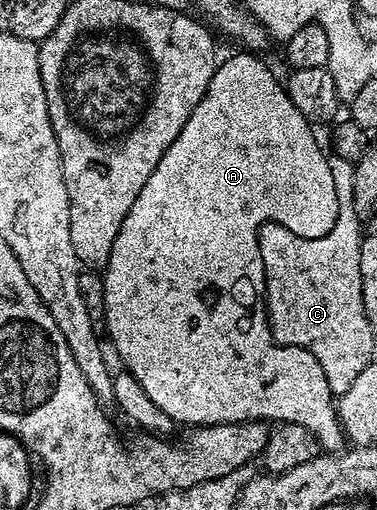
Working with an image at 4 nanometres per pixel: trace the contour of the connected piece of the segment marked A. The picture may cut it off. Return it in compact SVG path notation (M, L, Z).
M242 54L242 56L230 56L230 57L228 57L228 58L227 58L227 60L226 60L226 61L224 61L224 62L223 62L223 64L222 64L222 61L221 61L221 63L219 63L219 64L218 64L218 65L217 65L217 67L215 67L215 69L214 69L214 77L213 77L213 78L212 78L212 82L211 82L211 83L210 83L210 85L209 85L209 86L208 86L208 90L207 90L207 91L206 91L206 93L205 93L205 94L204 94L204 98L203 98L203 99L202 99L202 101L200 101L200 102L199 102L199 104L198 104L198 105L197 105L197 106L196 106L196 110L192 110L192 118L188 118L188 122L184 122L184 130L180 130L180 134L179 134L179 135L178 135L178 137L177 137L177 138L176 138L176 142L172 142L172 146L168 146L168 150L167 150L167 151L166 151L166 153L165 153L165 154L164 154L164 158L160 158L160 162L159 162L159 163L158 163L158 165L157 165L157 166L156 166L156 170L152 170L152 178L148 178L148 182L144 182L144 190L140 190L140 198L136 198L136 202L132 202L132 210L128 210L128 218L124 218L124 222L123 222L123 223L122 223L122 225L121 225L121 226L120 226L120 234L116 234L116 242L115 242L115 243L114 243L114 245L113 245L113 246L112 246L112 254L111 254L111 255L110 255L110 262L109 262L109 264L107 264L107 265L106 265L106 267L105 267L105 269L104 269L104 275L106 275L106 285L104 285L104 286L103 286L103 288L102 288L102 304L103 304L103 306L104 306L104 307L106 307L106 328L107 328L107 330L108 330L108 331L110 331L110 340L111 340L111 342L112 342L112 343L114 343L114 348L115 348L115 350L116 350L116 351L118 351L118 356L119 356L119 358L120 358L120 359L122 359L122 360L123 360L123 362L124 362L124 363L126 363L126 364L123 364L123 365L124 365L124 368L125 368L125 371L127 371L127 372L130 372L130 373L131 373L131 375L133 375L133 376L134 376L134 377L135 377L135 378L136 378L136 381L137 381L137 382L139 382L139 384L140 384L140 386L142 386L142 387L143 387L143 390L144 390L144 393L145 393L145 394L146 394L146 395L147 395L147 396L148 396L148 398L150 398L150 399L151 399L151 400L152 400L152 402L154 402L154 403L155 403L155 404L156 404L156 406L158 406L158 407L159 407L159 410L160 410L160 412L161 412L161 415L162 415L162 416L163 416L163 417L166 417L166 418L168 418L168 416L171 416L171 418L172 418L172 419L174 419L174 420L179 420L179 422L180 422L180 423L182 423L182 424L186 424L186 425L185 425L185 426L201 426L201 425L203 425L203 424L236 424L236 423L244 423L244 422L246 422L246 421L263 421L263 422L271 422L271 421L270 421L270 420L274 420L274 421L273 421L273 422L281 422L281 423L283 423L283 424L288 424L288 423L296 423L296 424L299 424L299 425L300 425L300 426L304 426L304 428L306 428L306 430L308 430L308 431L310 431L310 432L311 432L311 433L312 433L312 435L314 435L314 436L316 436L316 437L319 437L319 439L318 439L318 444L319 444L319 446L320 446L320 448L321 448L321 451L322 451L322 452L323 452L323 453L326 453L326 454L328 454L328 453L331 453L331 452L332 452L332 451L333 451L333 448L332 448L332 446L331 446L331 444L330 444L330 443L328 443L328 442L327 442L327 440L326 440L326 439L325 439L325 436L334 436L334 435L336 435L336 434L337 434L337 435L339 435L339 432L340 432L340 431L341 431L341 429L342 429L342 424L341 424L341 422L340 422L340 421L339 421L339 420L338 420L338 414L337 414L337 411L334 411L334 410L332 410L332 393L331 393L331 390L330 390L330 387L329 387L329 386L328 386L328 378L324 378L324 370L323 370L323 369L322 369L322 367L321 367L321 366L320 366L320 362L316 362L316 358L312 358L312 354L311 354L311 353L310 353L310 352L309 352L309 351L308 351L308 350L304 350L304 349L303 349L303 348L288 348L288 347L285 347L285 346L280 346L280 345L278 345L278 343L276 343L276 342L275 342L275 341L274 341L274 335L273 335L273 334L272 334L272 333L270 333L270 321L269 321L269 319L268 319L268 313L267 313L267 311L266 311L266 271L265 271L265 270L264 270L264 262L263 262L263 261L262 261L262 259L261 259L261 258L260 258L260 246L259 246L259 245L258 245L258 230L259 230L259 228L261 228L261 227L263 227L263 225L265 225L265 224L266 224L266 223L267 223L267 222L274 222L274 221L270 221L270 220L282 220L282 224L283 224L283 226L284 226L284 227L286 227L286 228L298 228L298 229L294 229L294 230L297 230L297 231L298 231L298 232L299 232L299 233L302 233L302 234L310 234L310 233L313 233L313 232L315 232L315 235L317 235L317 236L323 236L323 234L325 234L325 233L326 233L326 229L327 229L327 228L329 228L329 227L330 227L330 225L331 225L331 223L332 223L332 221L333 221L333 219L334 219L334 217L335 217L335 215L336 215L336 213L337 213L337 211L338 211L338 207L339 207L339 205L340 205L340 195L339 195L339 196L338 196L338 188L337 188L337 186L336 186L336 185L334 185L334 172L333 172L333 170L332 170L332 169L330 169L330 164L329 164L329 162L328 162L328 161L326 161L326 156L325 156L325 154L324 154L324 153L322 153L322 148L321 148L321 146L320 146L320 145L318 145L318 140L317 140L317 138L316 138L316 137L314 137L314 132L315 132L315 129L314 129L314 128L313 128L313 127L312 127L312 126L311 126L311 124L310 124L310 123L308 123L308 122L307 122L307 120L306 120L306 119L305 119L305 118L304 118L304 114L300 114L300 110L296 110L296 106L292 106L292 102L291 102L291 101L290 101L290 99L289 99L289 98L288 98L288 94L287 94L287 93L286 93L286 89L285 89L285 87L283 87L283 85L282 85L282 84L281 84L281 83L280 83L280 80L277 80L277 78L276 78L276 77L274 77L274 76L273 76L273 74L272 74L272 72L273 72L273 71L272 71L272 68L271 68L271 65L270 65L270 64L269 64L269 63L266 63L266 65L265 65L265 66L264 66L264 67L263 67L263 68L260 68L260 66L252 66L252 54Z

